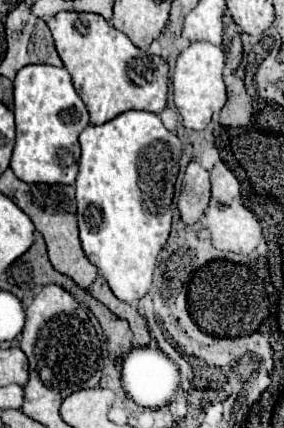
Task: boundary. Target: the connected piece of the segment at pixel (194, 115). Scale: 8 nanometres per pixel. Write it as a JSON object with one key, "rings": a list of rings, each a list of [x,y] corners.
{"rings":[[[192,43],[178,55],[176,69],[172,75],[174,105],[182,115],[182,125],[192,131],[202,131],[210,122],[218,122],[220,109],[226,103],[226,87],[222,81],[224,53],[212,43]]]}

